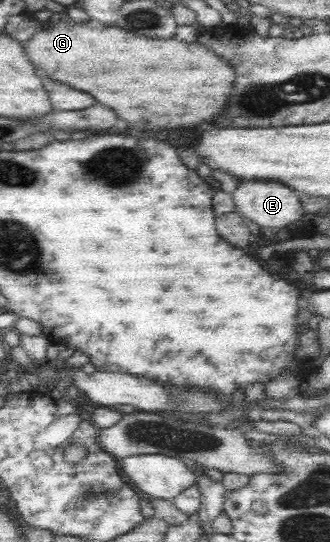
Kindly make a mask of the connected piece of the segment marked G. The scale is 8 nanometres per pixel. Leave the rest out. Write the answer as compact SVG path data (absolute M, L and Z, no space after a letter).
M47 16L43 30L25 44L24 51L32 63L39 64L45 70L49 78L91 94L97 102L109 106L129 126L139 130L193 126L213 120L227 110L225 106L235 82L233 66L197 41L183 42L175 37L143 38L118 26L107 26L91 19L76 23L68 18Z

